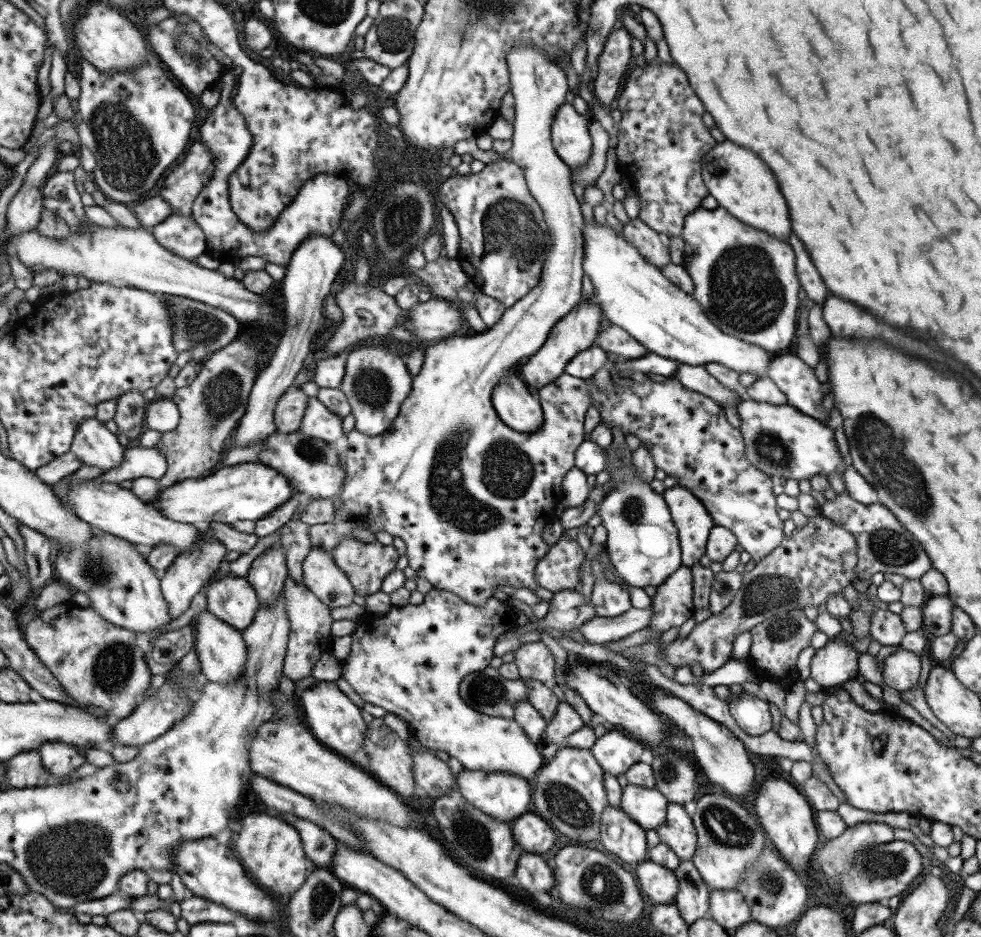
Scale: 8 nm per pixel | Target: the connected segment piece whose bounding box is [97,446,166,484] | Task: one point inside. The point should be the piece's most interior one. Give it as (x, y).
(138, 461)

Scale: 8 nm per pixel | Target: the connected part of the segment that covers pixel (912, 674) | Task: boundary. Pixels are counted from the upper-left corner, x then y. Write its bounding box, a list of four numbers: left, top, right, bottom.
[882,647,919,691]

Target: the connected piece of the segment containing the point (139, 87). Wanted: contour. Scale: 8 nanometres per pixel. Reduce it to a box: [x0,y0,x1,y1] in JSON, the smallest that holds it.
[76,53,195,202]

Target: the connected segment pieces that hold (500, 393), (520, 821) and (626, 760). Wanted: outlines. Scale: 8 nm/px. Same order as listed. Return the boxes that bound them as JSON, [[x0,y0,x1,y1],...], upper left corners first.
[[490,372,543,433],[509,812,554,854],[589,727,645,777]]

